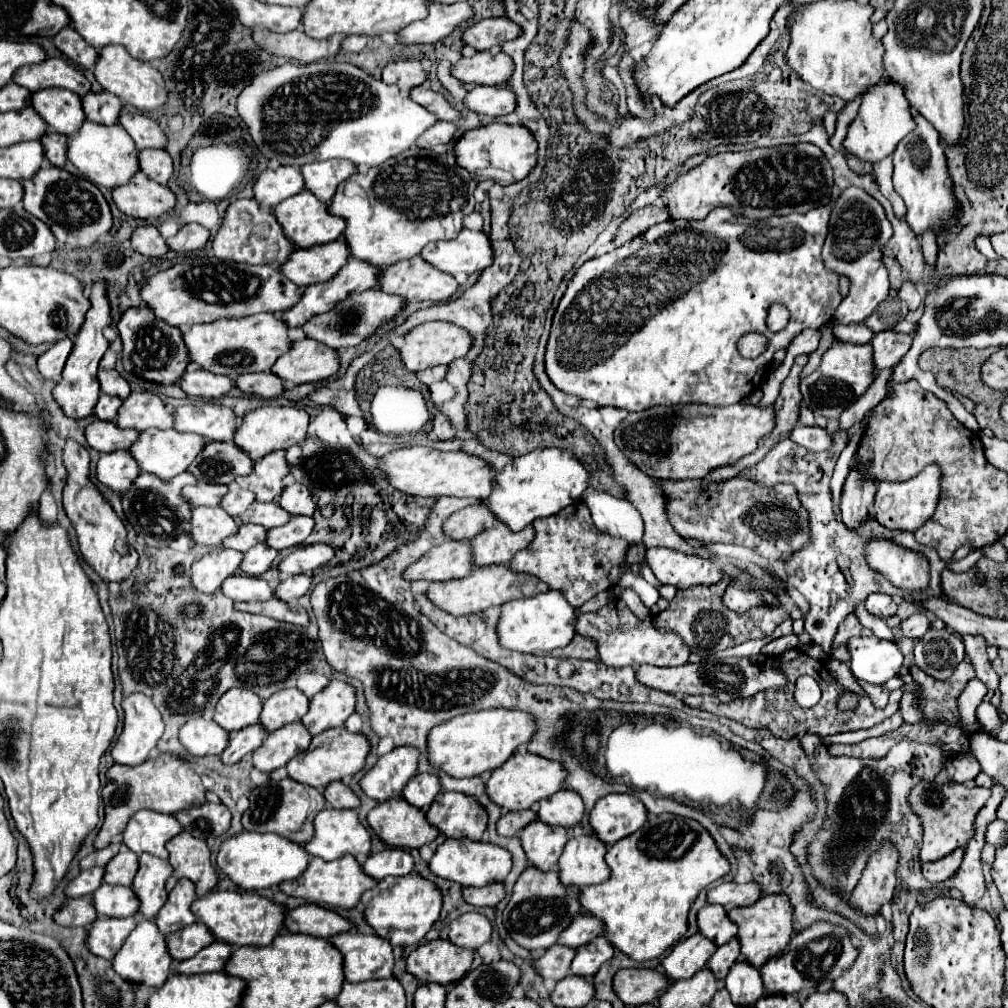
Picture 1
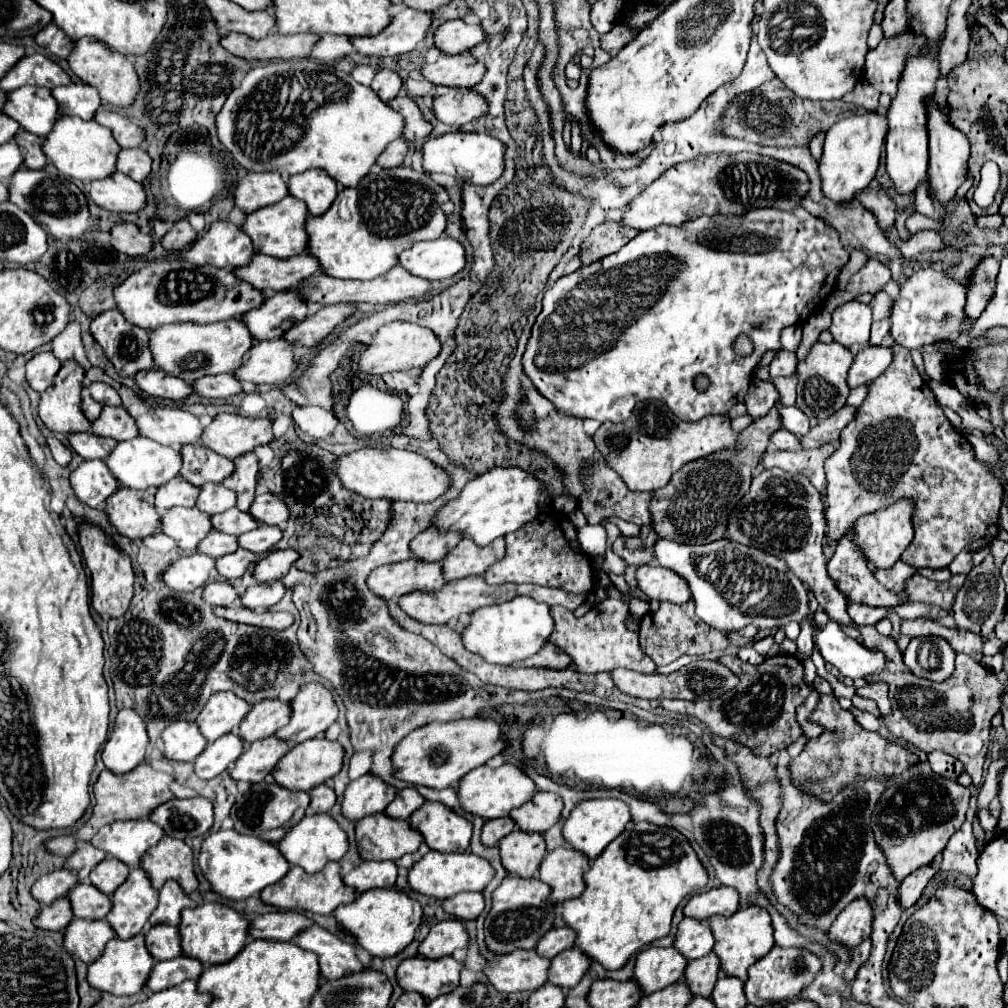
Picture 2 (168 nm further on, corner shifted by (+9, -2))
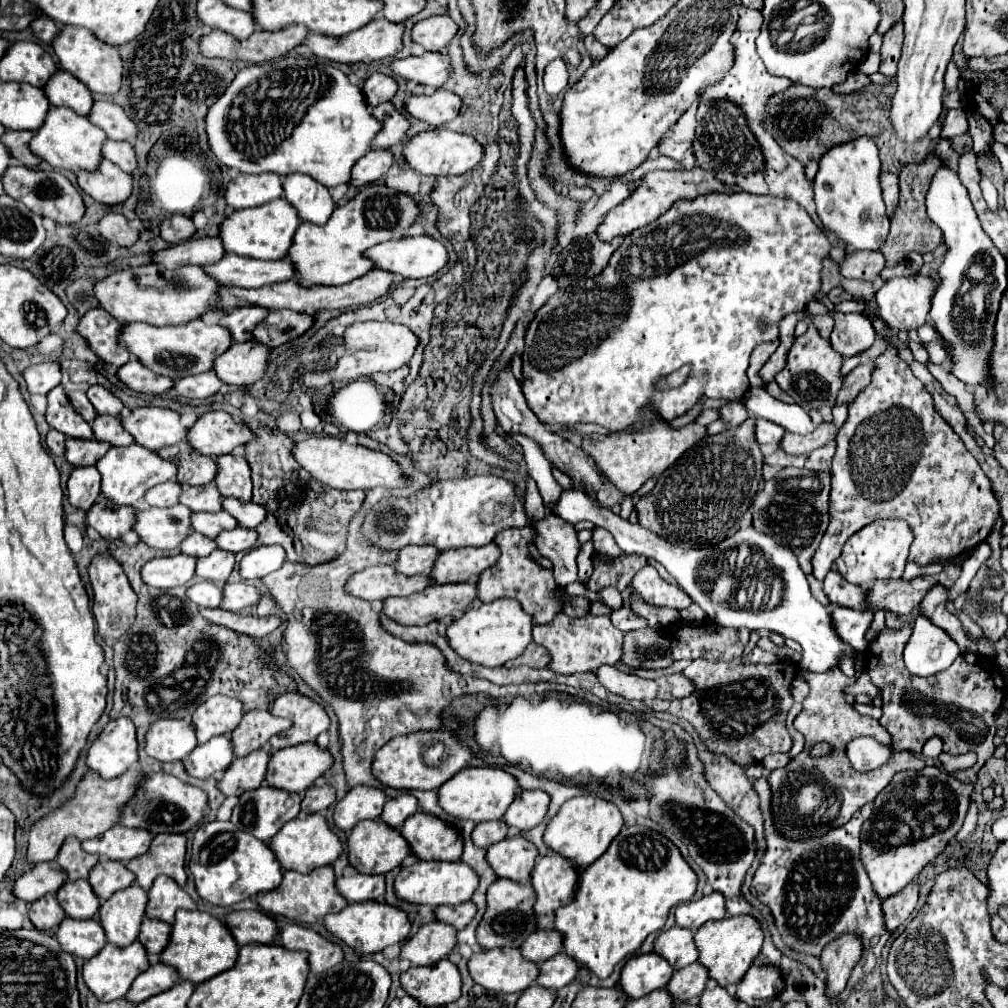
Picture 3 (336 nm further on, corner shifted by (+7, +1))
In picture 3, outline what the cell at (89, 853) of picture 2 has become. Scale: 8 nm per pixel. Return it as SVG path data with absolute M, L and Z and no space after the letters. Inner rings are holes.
M68 837L68 841L64 841L64 845L56 857L56 863L64 871L68 871L70 881L88 879L90 869L98 863L98 855L84 851L76 837Z

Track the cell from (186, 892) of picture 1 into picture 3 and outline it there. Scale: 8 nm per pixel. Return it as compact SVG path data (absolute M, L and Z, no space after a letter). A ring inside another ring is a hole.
M160 875L156 877L152 889L148 891L148 909L146 917L150 919L160 919L166 923L174 923L174 913L184 907L184 909L196 909L196 903L192 897L172 881L172 877Z

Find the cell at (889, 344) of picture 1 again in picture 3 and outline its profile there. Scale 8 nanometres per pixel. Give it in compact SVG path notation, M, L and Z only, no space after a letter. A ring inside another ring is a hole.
M862 363L858 367L854 367L846 377L844 377L844 385L838 393L838 405L840 403L852 403L856 399L856 395L870 383L874 371L874 363Z

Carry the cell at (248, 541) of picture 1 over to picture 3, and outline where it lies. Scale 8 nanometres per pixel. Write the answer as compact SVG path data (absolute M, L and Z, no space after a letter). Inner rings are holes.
M192 533L192 537L188 537L188 541L184 541L184 545L180 545L180 551L192 557L202 557L208 555L216 549L216 539L210 539L202 533Z

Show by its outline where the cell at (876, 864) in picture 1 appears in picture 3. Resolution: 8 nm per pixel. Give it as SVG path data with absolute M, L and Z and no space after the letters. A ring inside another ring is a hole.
M844 933L822 949L820 961L828 971L828 997L836 997L844 989L852 969L862 957L862 949L862 937L856 933Z

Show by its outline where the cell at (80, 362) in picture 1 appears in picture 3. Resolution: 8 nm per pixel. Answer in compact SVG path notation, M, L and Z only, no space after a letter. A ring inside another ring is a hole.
M60 385L48 393L46 421L52 429L64 433L66 437L76 437L76 439L92 439L94 437L90 425L76 413L66 391Z

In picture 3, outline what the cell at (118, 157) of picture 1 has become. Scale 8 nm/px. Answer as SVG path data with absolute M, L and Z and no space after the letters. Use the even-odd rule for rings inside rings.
M50 107L48 117L44 125L36 131L36 135L30 141L32 153L36 153L40 159L48 161L54 169L70 169L70 171L94 171L100 167L102 161L102 147L108 137L88 121L88 117L80 117L78 113L72 113L72 109L56 109Z

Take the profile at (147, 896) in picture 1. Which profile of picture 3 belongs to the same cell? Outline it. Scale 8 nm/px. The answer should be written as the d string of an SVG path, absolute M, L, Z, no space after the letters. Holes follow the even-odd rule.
M130 885L116 891L100 905L98 919L106 931L106 937L114 945L130 945L138 939L142 919L146 915L148 893L140 885Z

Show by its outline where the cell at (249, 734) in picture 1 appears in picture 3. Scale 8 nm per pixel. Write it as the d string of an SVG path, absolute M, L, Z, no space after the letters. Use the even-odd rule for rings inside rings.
M212 737L212 741L206 741L198 745L184 761L188 775L198 779L208 779L212 775L220 775L228 769L232 763L234 753L228 737Z

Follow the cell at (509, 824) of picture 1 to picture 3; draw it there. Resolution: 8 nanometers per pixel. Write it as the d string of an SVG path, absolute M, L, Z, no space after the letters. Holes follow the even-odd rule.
M484 821L484 823L476 823L472 831L472 841L476 847L488 849L490 845L502 841L506 833L508 833L508 825L504 821Z

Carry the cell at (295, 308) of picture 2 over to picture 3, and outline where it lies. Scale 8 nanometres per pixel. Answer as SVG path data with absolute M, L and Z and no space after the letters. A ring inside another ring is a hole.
M248 305L248 307L236 307L232 311L228 311L220 323L230 329L232 339L236 343L244 343L244 341L252 341L252 329L256 327L256 323L260 323L264 317L268 315L266 307L258 307L258 305Z

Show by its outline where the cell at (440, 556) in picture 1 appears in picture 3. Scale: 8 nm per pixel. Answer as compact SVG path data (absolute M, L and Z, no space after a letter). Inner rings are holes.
M378 565L354 573L346 583L346 591L352 593L354 597L374 601L374 599L388 599L392 595L394 597L412 595L426 589L428 585L434 585L432 577L426 575L406 577L402 573L396 573L392 565Z

